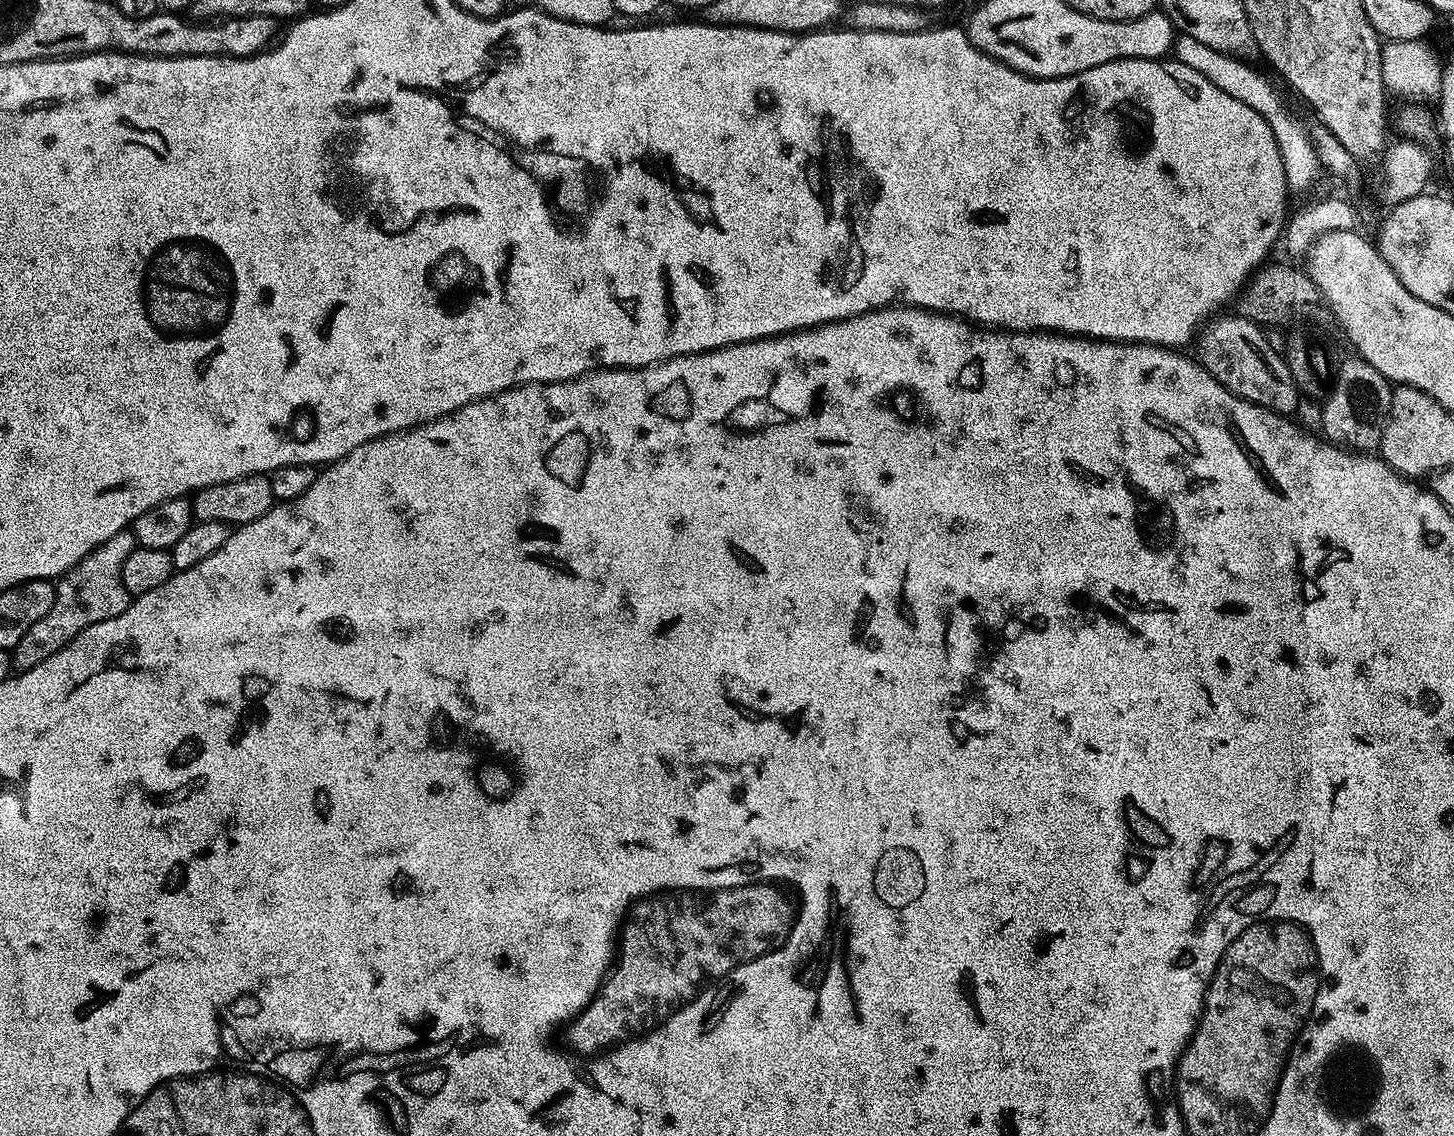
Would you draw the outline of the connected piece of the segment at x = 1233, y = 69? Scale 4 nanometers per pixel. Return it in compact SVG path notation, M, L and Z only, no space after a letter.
M1183 34L1177 35L1174 41L1174 56L1193 74L1206 78L1216 90L1226 90L1226 94L1234 98L1238 105L1250 110L1258 110L1258 114L1266 118L1274 134L1274 142L1278 142L1286 182L1293 193L1306 191L1315 182L1316 175L1321 175L1320 160L1316 157L1309 129L1307 127L1304 129L1303 122L1284 105L1284 100L1276 89L1275 79L1268 80L1267 74L1259 72L1254 65L1248 64L1252 62L1247 59L1227 56L1218 50L1210 50L1210 46L1198 42L1198 38L1190 38Z

